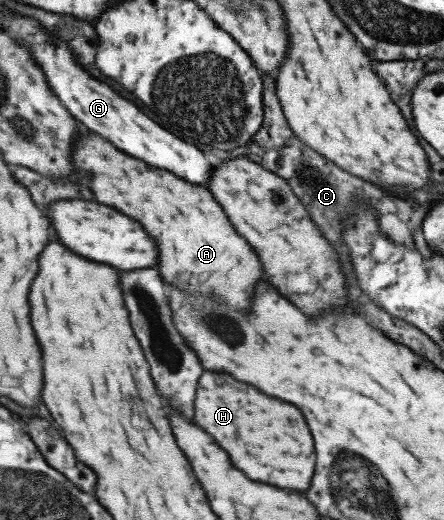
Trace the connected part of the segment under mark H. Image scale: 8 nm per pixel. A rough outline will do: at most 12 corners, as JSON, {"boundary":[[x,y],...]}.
{"boundary":[[203,372],[195,424],[249,480],[309,488],[301,412]]}

